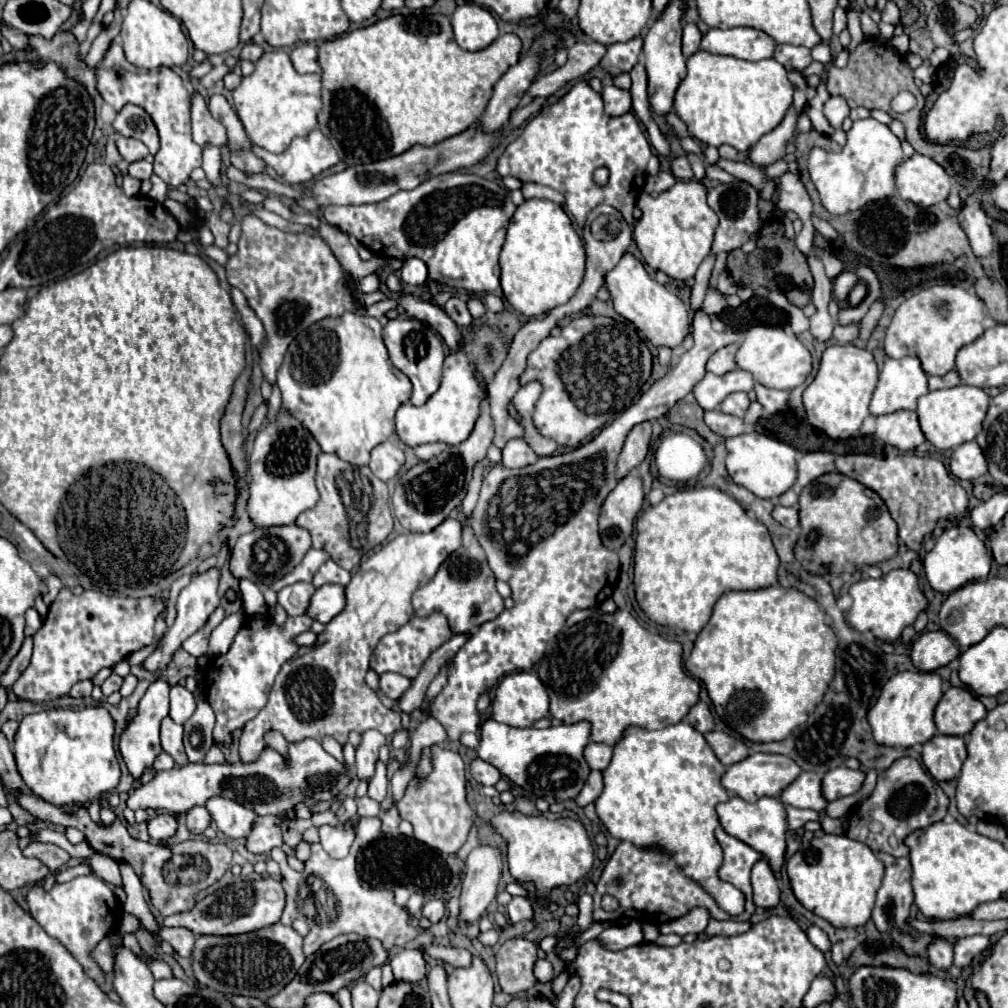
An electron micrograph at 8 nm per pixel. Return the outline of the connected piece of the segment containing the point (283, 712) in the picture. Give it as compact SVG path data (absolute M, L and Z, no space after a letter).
M448 517L430 533L396 535L360 563L360 569L346 585L346 607L326 625L314 647L302 647L284 663L266 707L244 725L240 737L240 757L244 763L256 759L266 747L264 733L270 729L280 731L288 741L306 737L320 741L324 735L332 735L342 745L348 741L350 731L376 729L388 737L402 729L400 713L382 705L376 691L364 683L364 675L376 643L412 619L412 593L428 583L442 561L460 547L460 535L462 525Z

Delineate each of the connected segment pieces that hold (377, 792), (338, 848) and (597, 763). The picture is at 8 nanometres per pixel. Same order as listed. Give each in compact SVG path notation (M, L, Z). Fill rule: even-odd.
M380 760L376 763L375 775L368 785L368 796L381 803L387 795L387 766Z
M350 821L336 827L322 825L318 831L320 831L320 841L324 851L332 857L346 857L356 839L356 825Z
M592 741L592 743L588 743L588 747L584 749L584 757L588 759L588 765L590 765L592 769L604 771L604 769L610 765L610 759L612 759L612 747Z

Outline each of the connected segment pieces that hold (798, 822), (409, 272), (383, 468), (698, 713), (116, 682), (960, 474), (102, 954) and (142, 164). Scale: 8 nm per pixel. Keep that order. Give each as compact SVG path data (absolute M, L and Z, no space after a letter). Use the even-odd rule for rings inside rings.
M786 805L786 811L788 811L788 827L790 829L800 829L804 823L818 819L818 813L812 809L798 809L792 805Z
M410 257L410 259L404 259L404 265L400 269L400 277L404 283L408 285L424 285L426 279L428 279L428 267L422 259L418 257Z
M384 441L380 443L380 447L372 451L372 459L368 467L378 479L390 481L398 475L402 465L404 465L404 451L392 441Z
M698 701L690 713L686 715L686 721L692 723L692 727L696 727L700 733L708 733L714 729L714 717L712 717L712 711L710 707L704 703L704 701Z
M112 673L112 675L102 683L102 693L108 697L110 693L118 691L118 689L120 689L120 685L122 685L122 677L120 677L120 675L116 675L116 673Z
M976 441L962 443L960 447L954 449L952 459L950 459L950 471L958 479L970 479L970 481L978 479L980 475L984 475L988 471L986 459Z
M102 939L94 949L92 949L92 959L100 965L104 973L112 973L112 943L108 939Z
M146 159L134 161L128 165L128 175L136 177L136 179L150 179L152 175L152 163L148 163Z

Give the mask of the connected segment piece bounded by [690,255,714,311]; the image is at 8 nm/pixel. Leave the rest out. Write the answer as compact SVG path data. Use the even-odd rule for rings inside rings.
M708 255L694 275L694 287L692 287L692 293L690 293L690 309L692 311L702 309L702 301L704 301L704 295L706 295L706 289L708 289L708 279L710 279L712 267L714 267L714 259L712 259L712 255Z

